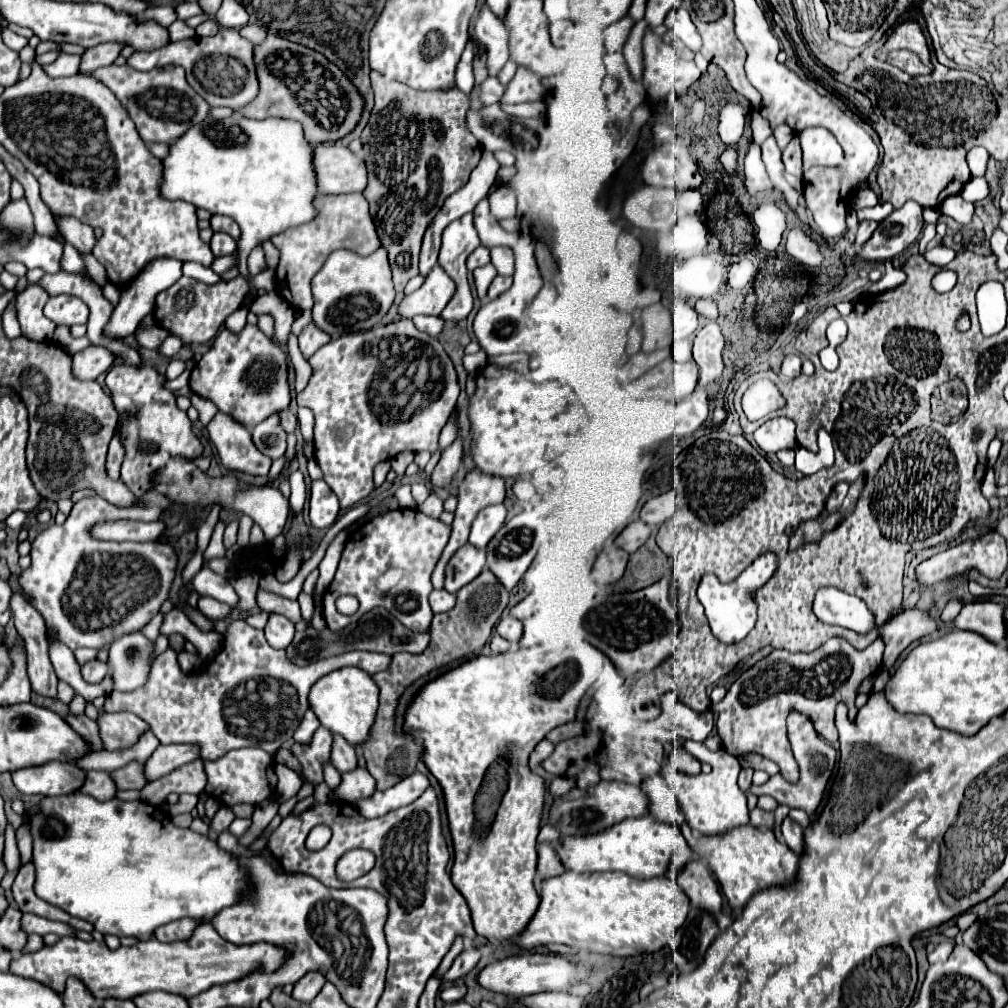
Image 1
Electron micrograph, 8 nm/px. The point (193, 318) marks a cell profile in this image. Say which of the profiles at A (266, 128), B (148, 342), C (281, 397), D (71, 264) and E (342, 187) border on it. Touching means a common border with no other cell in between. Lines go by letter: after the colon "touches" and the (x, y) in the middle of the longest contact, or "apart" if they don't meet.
A: touches (245, 277)
B: touches (163, 328)
C: touches (217, 334)
D: apart
E: apart

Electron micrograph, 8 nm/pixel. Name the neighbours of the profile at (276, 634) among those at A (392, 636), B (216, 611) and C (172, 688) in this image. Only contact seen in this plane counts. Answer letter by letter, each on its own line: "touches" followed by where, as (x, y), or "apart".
A: touches (291, 640)
B: apart
C: touches (269, 644)

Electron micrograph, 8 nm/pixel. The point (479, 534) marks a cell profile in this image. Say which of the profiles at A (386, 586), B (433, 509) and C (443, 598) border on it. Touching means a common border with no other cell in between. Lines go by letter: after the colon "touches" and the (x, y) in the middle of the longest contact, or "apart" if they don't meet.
A: apart
B: apart
C: apart

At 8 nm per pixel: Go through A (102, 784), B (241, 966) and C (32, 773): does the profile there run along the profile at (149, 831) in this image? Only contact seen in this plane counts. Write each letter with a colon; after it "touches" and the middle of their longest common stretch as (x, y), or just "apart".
A: touches (95, 798)
B: touches (146, 939)
C: touches (59, 795)

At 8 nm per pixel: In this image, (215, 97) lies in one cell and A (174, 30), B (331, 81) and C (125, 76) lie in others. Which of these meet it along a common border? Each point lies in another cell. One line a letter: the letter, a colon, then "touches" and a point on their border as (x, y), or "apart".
A: touches (182, 39)
B: touches (256, 78)
C: touches (184, 76)

